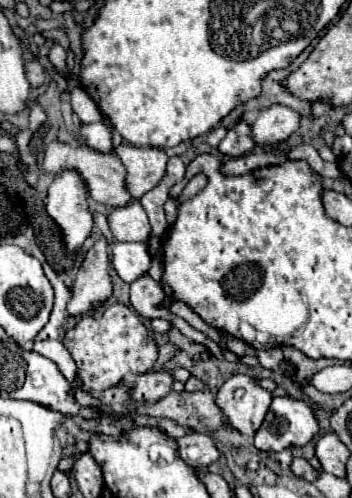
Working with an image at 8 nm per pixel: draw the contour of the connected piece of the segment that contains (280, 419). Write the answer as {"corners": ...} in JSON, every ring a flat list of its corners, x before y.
{"corners":[[273,397,261,429,255,433,255,447,263,451,283,451,287,447,303,447,319,433,315,411,307,401,293,397]]}

